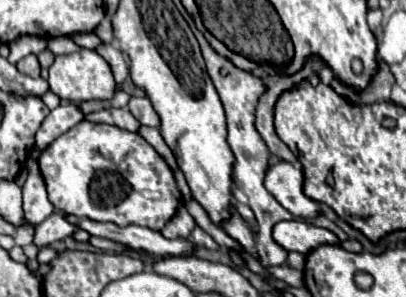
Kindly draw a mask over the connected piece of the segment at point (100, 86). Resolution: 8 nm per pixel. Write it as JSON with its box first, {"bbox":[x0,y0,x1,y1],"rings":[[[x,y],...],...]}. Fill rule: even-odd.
{"bbox":[48,49,116,103],"rings":[[[80,49],[70,55],[56,55],[50,67],[48,83],[50,83],[50,91],[54,91],[60,99],[66,99],[72,103],[82,103],[90,99],[110,99],[116,87],[110,65],[96,51],[90,51],[90,49]]]}

